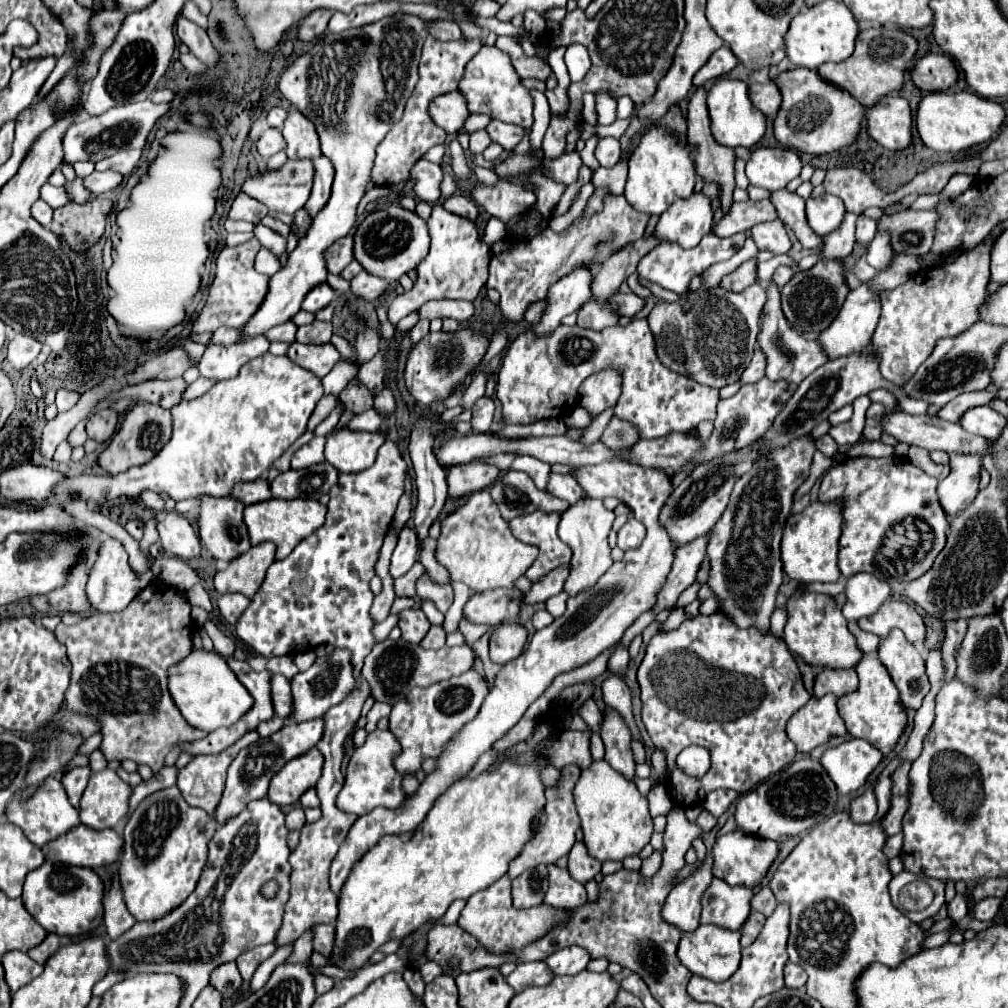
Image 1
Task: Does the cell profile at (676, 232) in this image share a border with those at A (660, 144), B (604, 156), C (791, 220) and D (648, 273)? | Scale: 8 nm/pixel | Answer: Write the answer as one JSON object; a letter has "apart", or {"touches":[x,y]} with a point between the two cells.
{"A":{"touches":[675,200]},"B":"apart","C":"apart","D":{"touches":[681,245]}}

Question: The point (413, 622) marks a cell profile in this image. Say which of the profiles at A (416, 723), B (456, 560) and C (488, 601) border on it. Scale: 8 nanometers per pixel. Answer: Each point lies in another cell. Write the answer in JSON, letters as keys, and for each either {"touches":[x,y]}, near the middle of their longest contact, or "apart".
{"A":"apart","B":"apart","C":"apart"}

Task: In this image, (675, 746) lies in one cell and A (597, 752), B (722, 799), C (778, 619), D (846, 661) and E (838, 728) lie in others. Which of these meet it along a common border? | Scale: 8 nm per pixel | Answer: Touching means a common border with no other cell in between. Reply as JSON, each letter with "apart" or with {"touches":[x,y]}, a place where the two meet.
{"A":"apart","B":{"touches":[721,788]},"C":{"touches":[774,635]},"D":{"touches":[786,646]},"E":{"touches":[786,723]}}

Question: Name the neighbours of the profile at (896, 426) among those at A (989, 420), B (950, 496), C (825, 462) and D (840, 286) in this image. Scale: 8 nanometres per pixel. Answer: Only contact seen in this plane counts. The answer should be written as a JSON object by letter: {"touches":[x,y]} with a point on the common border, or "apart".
{"A":{"touches":[974,433]},"B":{"touches":[967,454]},"C":"apart","D":"apart"}

